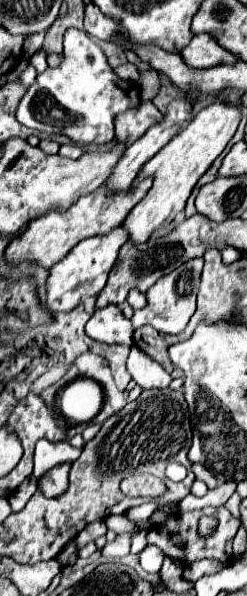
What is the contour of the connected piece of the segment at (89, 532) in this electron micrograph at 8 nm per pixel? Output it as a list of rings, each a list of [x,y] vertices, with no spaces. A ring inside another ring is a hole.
[[[94,521],[94,523],[90,523],[90,525],[86,525],[80,533],[78,533],[78,537],[76,537],[76,547],[78,547],[78,551],[86,545],[86,543],[90,543],[90,541],[96,541],[100,535],[106,535],[106,523],[104,521]]]

